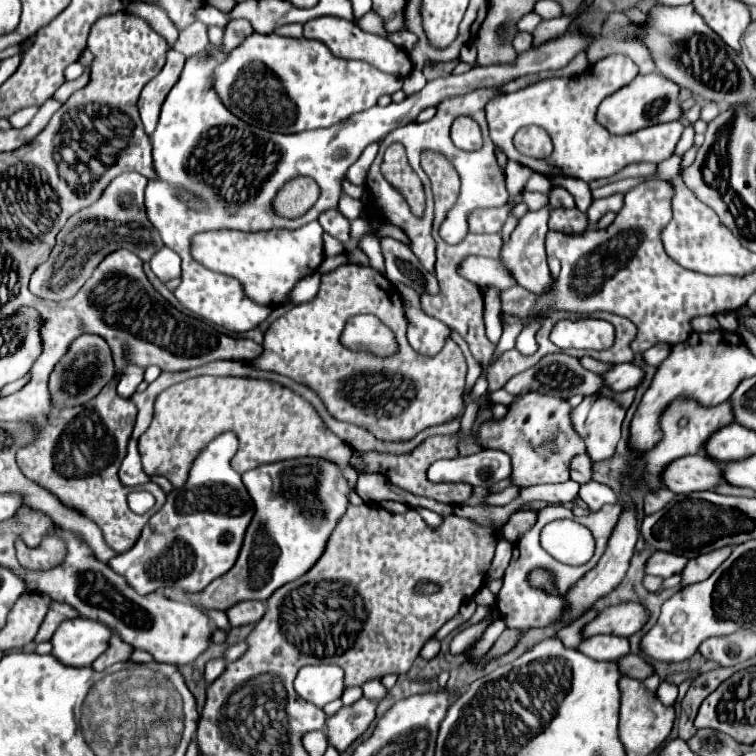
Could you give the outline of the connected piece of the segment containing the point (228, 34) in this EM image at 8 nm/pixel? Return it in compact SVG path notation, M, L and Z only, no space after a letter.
M235 19L227 25L225 29L225 35L223 35L223 53L229 53L231 49L235 49L241 41L245 41L249 35L253 33L253 27L247 19Z

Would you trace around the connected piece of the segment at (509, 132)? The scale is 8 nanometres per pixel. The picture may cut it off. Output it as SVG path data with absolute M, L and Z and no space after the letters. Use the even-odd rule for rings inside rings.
M609 55L579 77L555 77L539 81L517 93L499 95L485 109L491 139L507 153L511 161L531 167L535 173L541 173L545 177L569 175L583 179L585 183L591 183L595 179L611 177L631 163L649 161L657 165L673 155L673 149L683 133L683 125L679 121L639 129L631 135L611 135L595 121L597 105L613 91L619 91L621 87L629 85L635 77L637 65L629 57ZM529 125L543 127L553 139L553 153L547 159L525 159L525 155L521 155L513 147L513 135L521 127Z

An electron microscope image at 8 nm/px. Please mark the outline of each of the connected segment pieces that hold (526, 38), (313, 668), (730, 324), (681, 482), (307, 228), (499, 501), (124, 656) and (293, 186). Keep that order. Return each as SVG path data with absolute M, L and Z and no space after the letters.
M519 33L515 39L513 39L513 49L515 49L515 53L523 53L523 51L527 51L529 47L531 47L531 41L533 41L533 37L531 37L531 33Z
M307 665L295 679L295 691L317 707L339 699L343 689L343 669L339 665Z
M725 312L715 315L723 331L738 332L738 321L736 312Z
M705 453L679 457L671 461L671 465L667 465L661 473L663 487L671 489L673 493L715 489L719 481L721 481L719 465L705 457Z
M311 221L299 229L269 229L269 231L207 231L205 235L195 235L193 241L193 257L223 275L235 277L245 295L267 307L279 307L297 281L317 271L323 263L323 229L319 229L317 221Z
M511 485L500 492L491 493L486 498L486 503L490 506L503 506L515 499L519 493L520 489Z
M113 635L111 643L109 643L109 649L103 655L99 655L99 659L95 659L93 669L95 671L103 671L103 669L111 667L117 661L127 661L129 655L131 655L131 651L133 651L131 645L127 645L125 641L121 641L119 635Z
M299 177L289 181L277 195L277 199L273 201L273 207L279 215L295 219L299 215L303 215L309 207L313 207L313 203L319 197L319 187L313 179L309 177Z

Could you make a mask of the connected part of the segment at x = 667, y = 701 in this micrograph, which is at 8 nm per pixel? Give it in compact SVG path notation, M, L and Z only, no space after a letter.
M663 681L663 683L659 685L659 689L657 689L657 695L659 695L659 699L663 701L663 705L673 705L675 699L677 699L677 691L679 691L679 687L677 687L675 683Z

